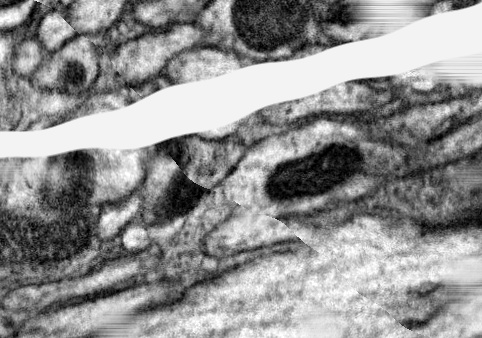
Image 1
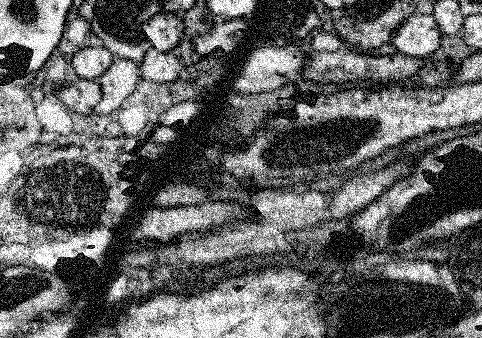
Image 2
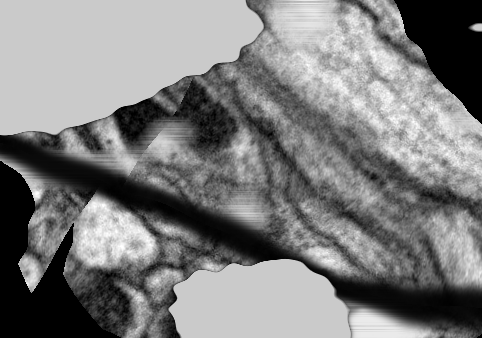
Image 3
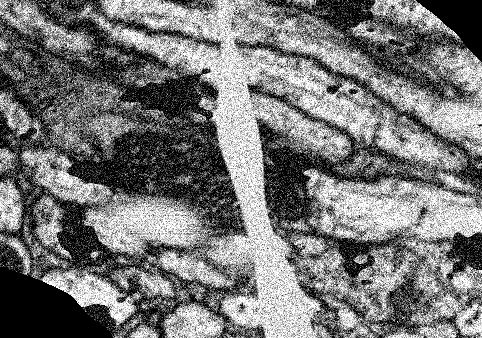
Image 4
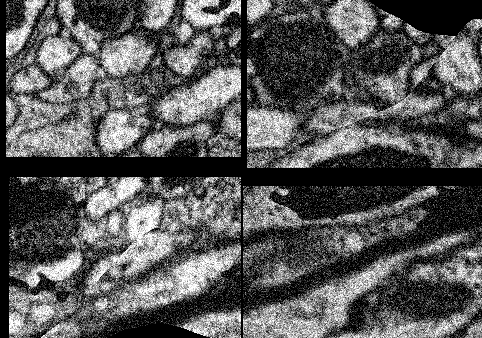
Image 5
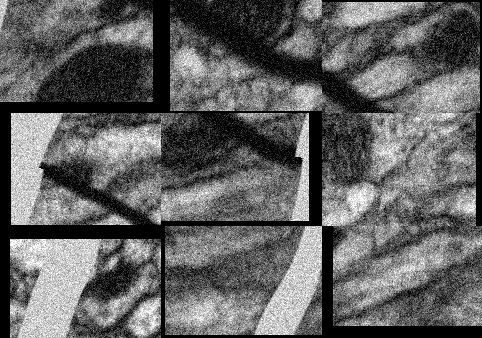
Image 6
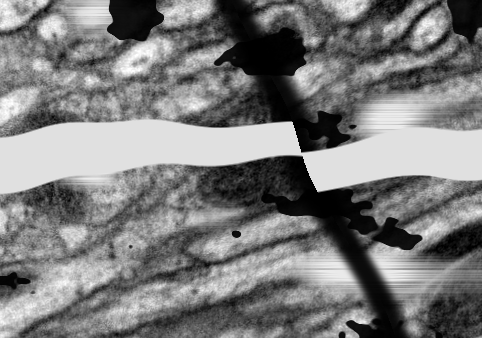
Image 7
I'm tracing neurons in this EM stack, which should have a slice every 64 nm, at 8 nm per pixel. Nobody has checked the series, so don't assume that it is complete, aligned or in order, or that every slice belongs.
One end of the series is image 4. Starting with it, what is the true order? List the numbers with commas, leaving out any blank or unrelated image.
4, 7, 6, 2, 3, 5, 1

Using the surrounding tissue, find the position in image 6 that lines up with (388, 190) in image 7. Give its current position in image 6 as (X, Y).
(110, 184)

